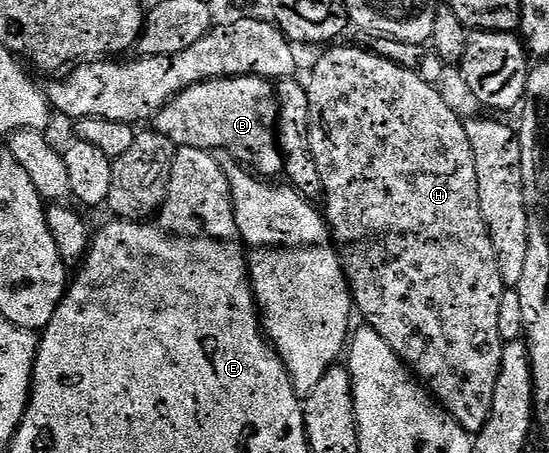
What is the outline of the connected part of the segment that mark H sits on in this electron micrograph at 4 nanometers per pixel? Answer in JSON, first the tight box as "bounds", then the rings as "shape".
{"bounds":[306,44,505,436],"shape":[[[343,44],[332,45],[328,49],[332,50],[316,64],[315,71],[311,74],[311,82],[306,83],[306,88],[311,101],[312,115],[317,119],[317,124],[311,128],[311,151],[323,181],[323,198],[325,203],[327,202],[325,221],[334,245],[341,248],[343,273],[347,275],[354,309],[363,313],[362,321],[372,326],[387,341],[389,348],[393,348],[396,356],[407,363],[435,401],[447,413],[453,415],[463,430],[474,436],[483,431],[489,420],[489,412],[493,408],[493,392],[497,388],[497,376],[501,372],[505,345],[501,336],[501,300],[505,287],[501,280],[499,261],[481,212],[477,168],[467,127],[464,119],[459,119],[451,111],[450,104],[438,94],[440,91],[421,80],[421,76],[377,56],[362,45],[339,45]]]}

